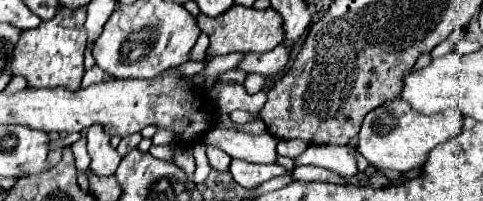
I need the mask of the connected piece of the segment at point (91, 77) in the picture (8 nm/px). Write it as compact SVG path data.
M94 65L92 69L88 69L88 71L84 73L82 87L90 87L90 85L94 85L94 83L100 83L104 77L106 77L106 75L104 75L104 71L102 71L98 65Z

